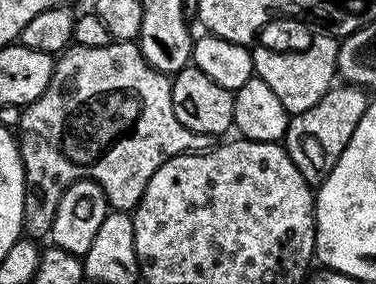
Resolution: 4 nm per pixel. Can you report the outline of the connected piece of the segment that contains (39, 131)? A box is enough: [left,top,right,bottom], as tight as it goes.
[16,42,215,242]

